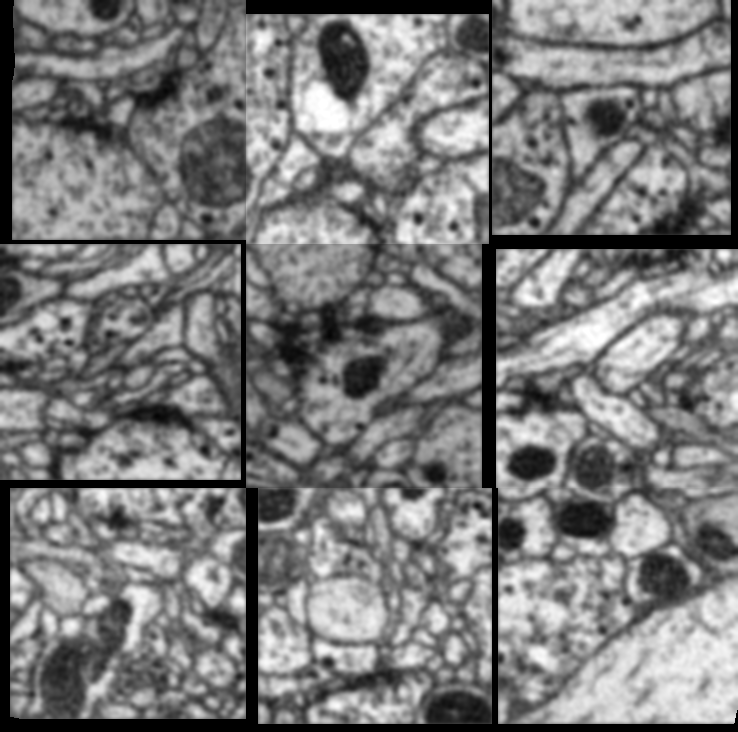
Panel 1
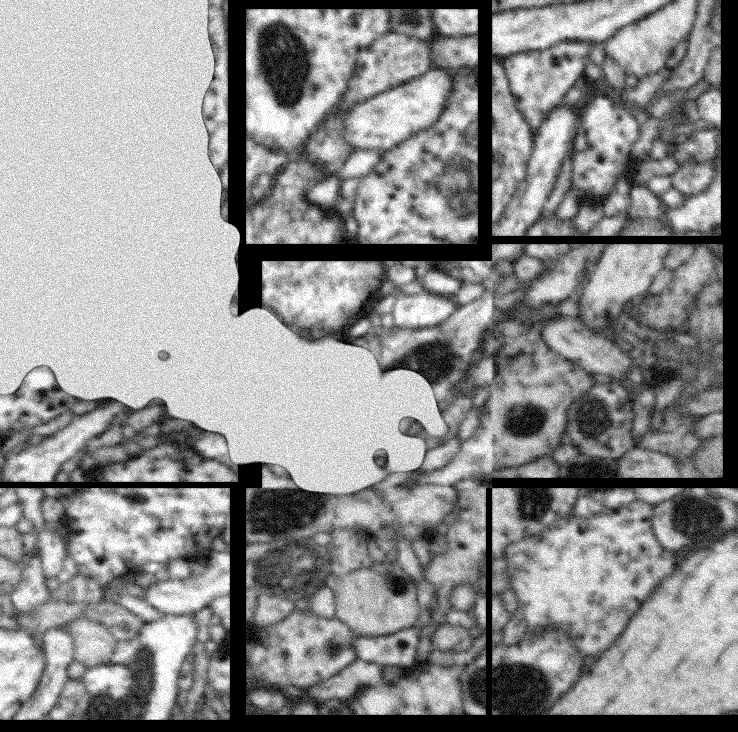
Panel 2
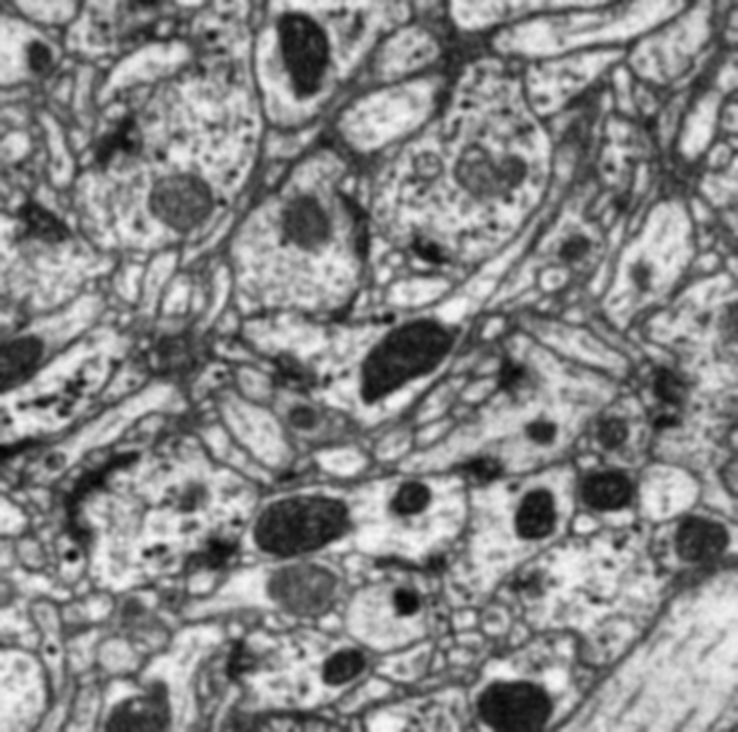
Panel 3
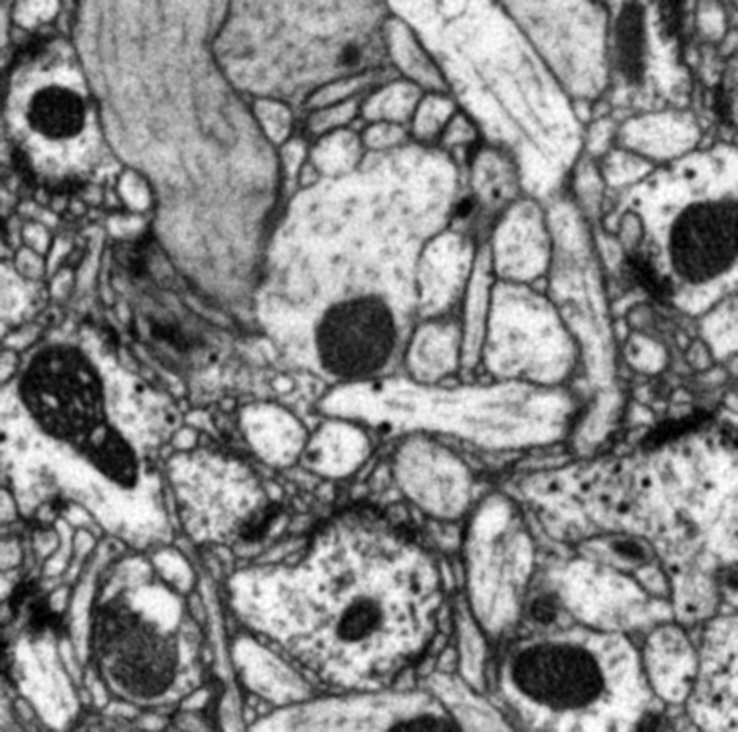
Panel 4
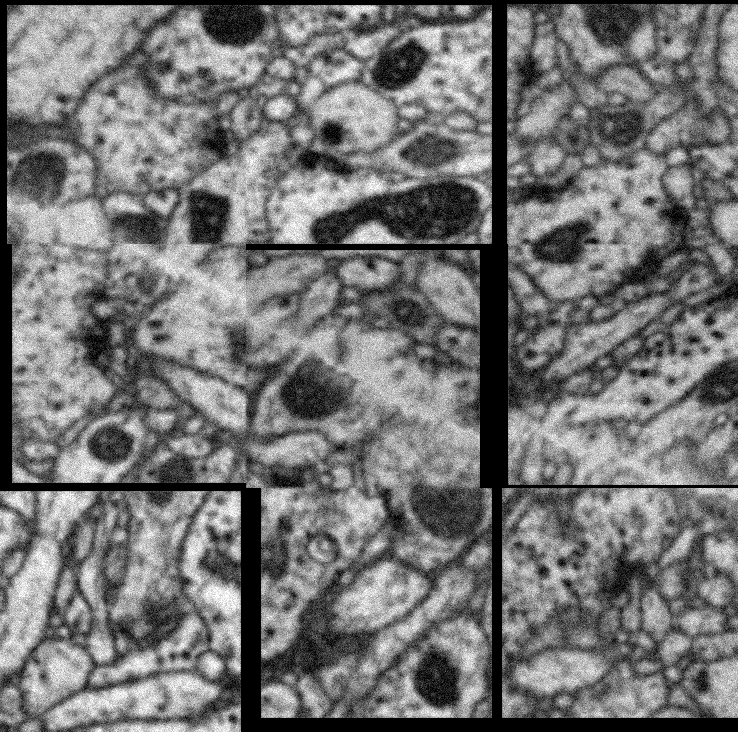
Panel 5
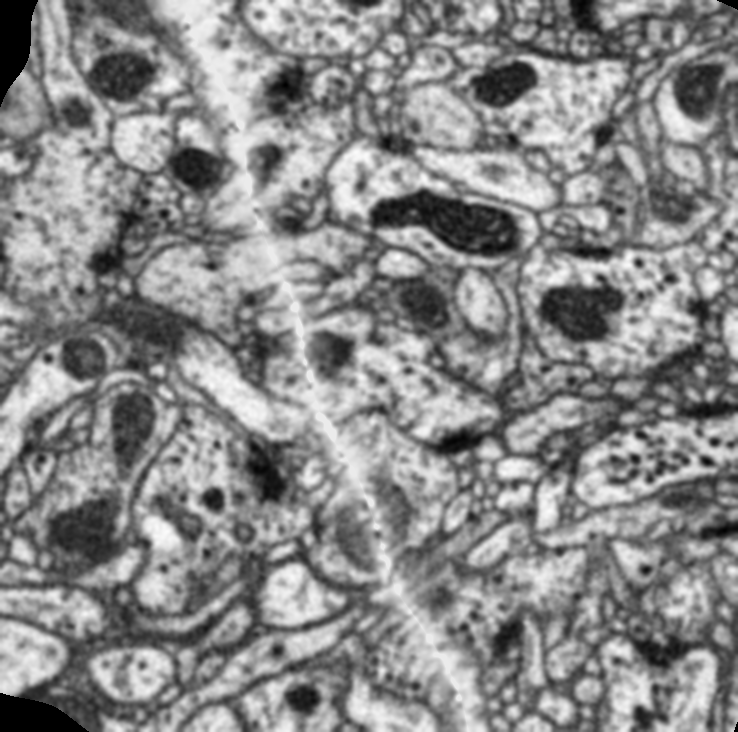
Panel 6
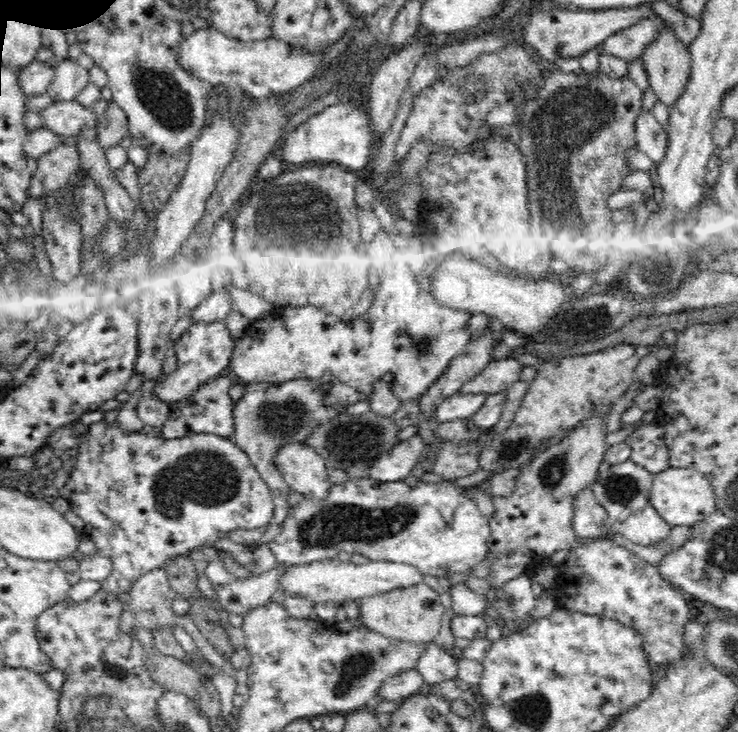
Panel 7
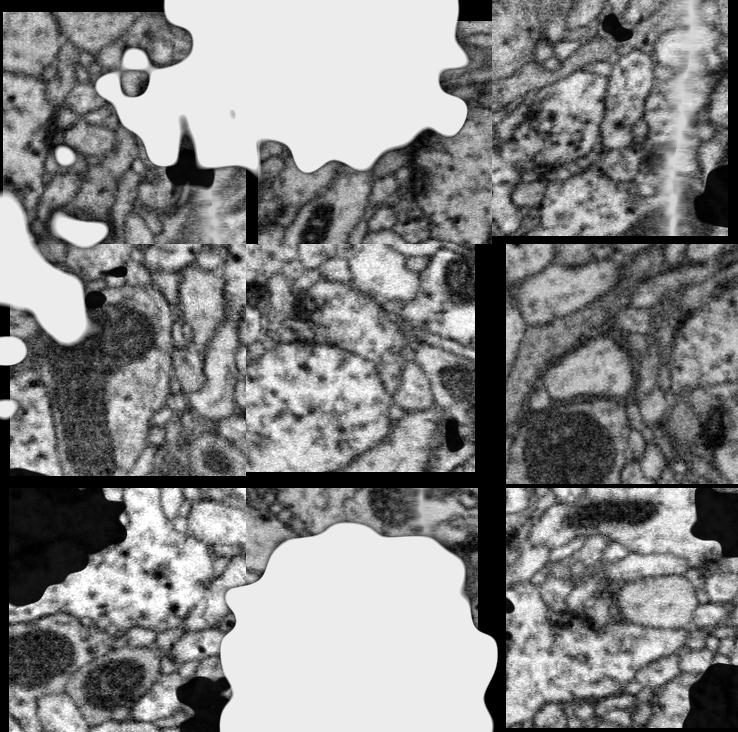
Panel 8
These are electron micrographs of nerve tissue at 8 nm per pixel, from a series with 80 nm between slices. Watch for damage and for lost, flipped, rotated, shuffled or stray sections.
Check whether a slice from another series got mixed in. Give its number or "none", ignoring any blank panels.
4

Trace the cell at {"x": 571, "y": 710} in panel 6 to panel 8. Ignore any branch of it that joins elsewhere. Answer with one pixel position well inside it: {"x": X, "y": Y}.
{"x": 97, "y": 141}

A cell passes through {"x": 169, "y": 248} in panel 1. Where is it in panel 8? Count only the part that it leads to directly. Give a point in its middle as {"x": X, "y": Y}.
{"x": 673, "y": 49}

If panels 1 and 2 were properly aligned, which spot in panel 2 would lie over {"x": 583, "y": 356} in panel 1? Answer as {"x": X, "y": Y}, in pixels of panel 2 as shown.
{"x": 558, "y": 305}

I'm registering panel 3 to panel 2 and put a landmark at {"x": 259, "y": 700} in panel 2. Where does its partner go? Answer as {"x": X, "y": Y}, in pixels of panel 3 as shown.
{"x": 266, "y": 718}

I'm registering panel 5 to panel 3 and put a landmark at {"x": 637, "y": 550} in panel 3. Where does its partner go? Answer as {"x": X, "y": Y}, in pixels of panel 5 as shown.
{"x": 109, "y": 173}

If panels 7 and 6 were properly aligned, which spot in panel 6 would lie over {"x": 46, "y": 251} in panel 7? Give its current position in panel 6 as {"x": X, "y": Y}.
{"x": 612, "y": 583}

